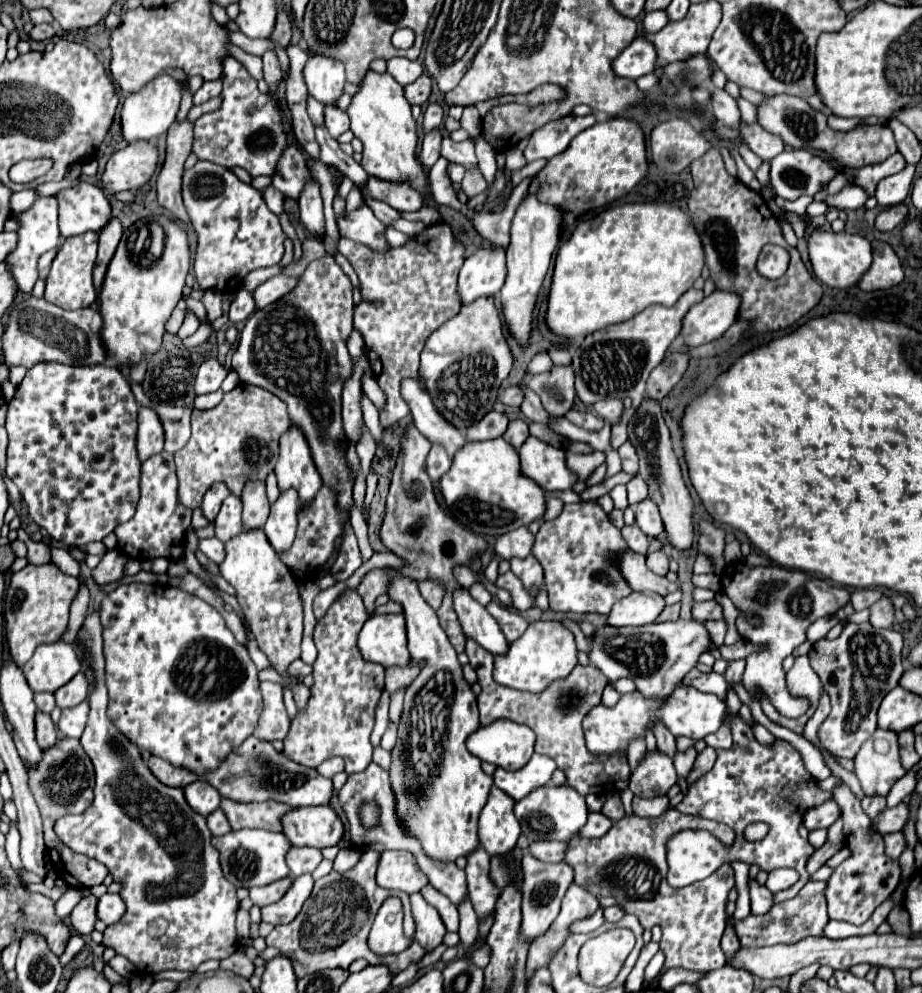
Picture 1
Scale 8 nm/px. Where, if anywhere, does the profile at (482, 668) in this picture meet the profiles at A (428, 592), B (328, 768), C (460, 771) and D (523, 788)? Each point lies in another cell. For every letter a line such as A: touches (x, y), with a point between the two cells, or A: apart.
A: apart
B: apart
C: touches (478, 710)
D: touches (547, 756)

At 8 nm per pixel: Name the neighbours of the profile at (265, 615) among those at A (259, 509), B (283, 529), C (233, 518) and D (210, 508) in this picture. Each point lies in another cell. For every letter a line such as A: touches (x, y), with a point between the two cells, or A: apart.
A: touches (253, 529)
B: touches (270, 543)
C: touches (233, 536)
D: apart

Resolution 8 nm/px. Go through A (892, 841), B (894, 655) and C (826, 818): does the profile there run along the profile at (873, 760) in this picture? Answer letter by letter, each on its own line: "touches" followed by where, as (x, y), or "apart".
A: apart
B: touches (862, 744)
C: apart

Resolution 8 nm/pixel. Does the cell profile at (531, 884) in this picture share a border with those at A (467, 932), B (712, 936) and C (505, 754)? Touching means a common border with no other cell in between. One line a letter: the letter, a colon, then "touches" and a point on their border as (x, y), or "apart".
A: apart
B: touches (571, 867)
C: apart

